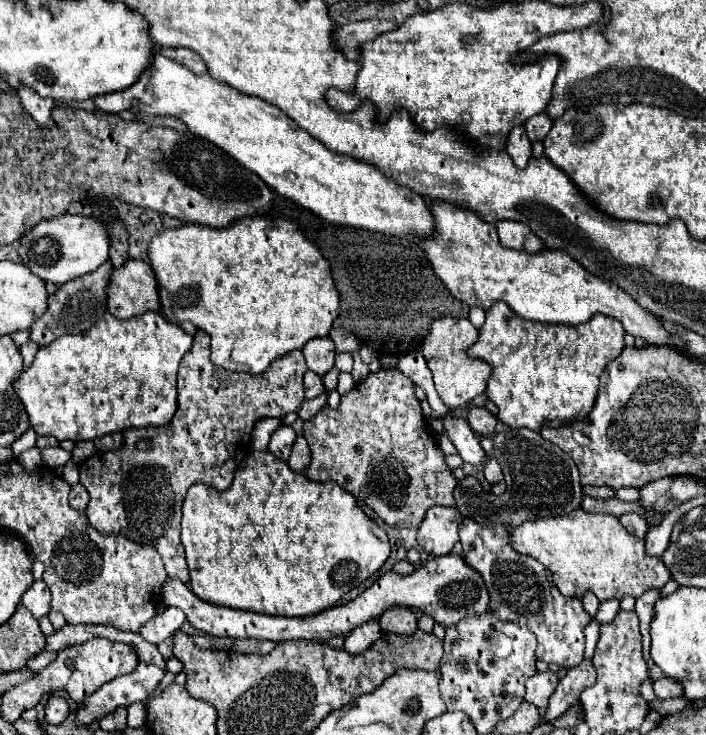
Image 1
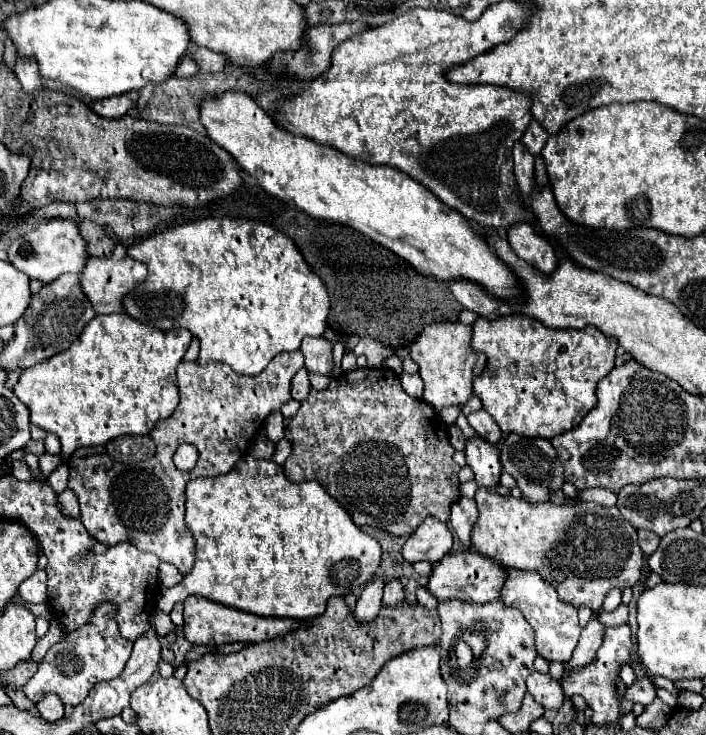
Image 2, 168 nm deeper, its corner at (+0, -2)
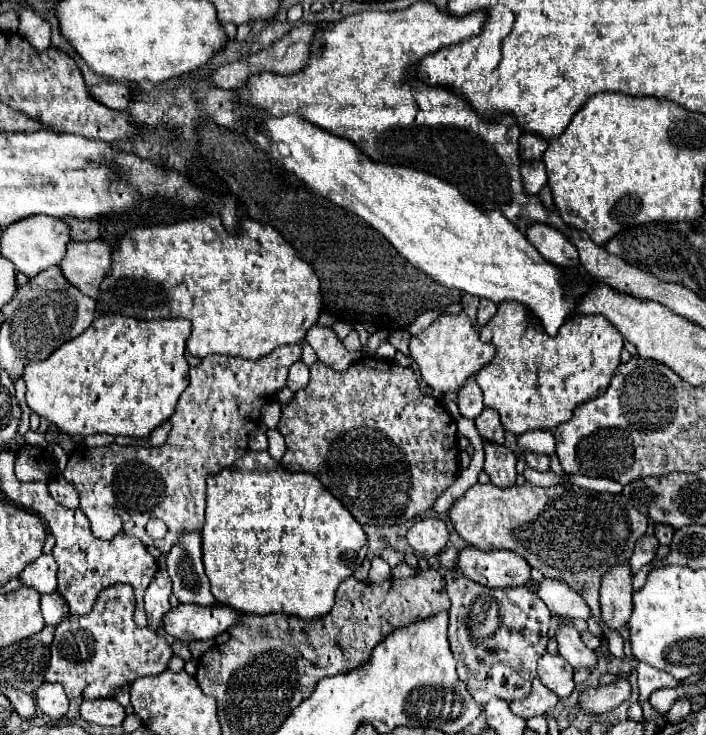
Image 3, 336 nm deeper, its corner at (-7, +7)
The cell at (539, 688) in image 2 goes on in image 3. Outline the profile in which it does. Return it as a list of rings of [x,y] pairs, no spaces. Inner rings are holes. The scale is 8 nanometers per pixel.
[[[546,652],[538,660],[538,678],[558,698],[566,698],[574,690],[572,666],[568,666],[568,662],[564,662],[564,658],[560,658],[560,654],[554,656],[554,654],[548,654]]]

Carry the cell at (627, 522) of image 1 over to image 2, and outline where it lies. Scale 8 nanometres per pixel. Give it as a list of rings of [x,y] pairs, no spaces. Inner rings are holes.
[[[639,529],[637,533],[639,533],[639,547],[641,547],[641,551],[645,555],[651,555],[657,549],[661,539],[657,535],[653,535],[653,531],[645,531],[645,529]]]

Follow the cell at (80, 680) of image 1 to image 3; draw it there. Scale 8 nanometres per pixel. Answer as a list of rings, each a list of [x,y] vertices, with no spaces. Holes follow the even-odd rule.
[[[116,584],[98,596],[94,608],[86,616],[66,616],[56,626],[50,648],[50,666],[46,682],[64,686],[72,700],[114,698],[120,686],[134,682],[138,676],[156,676],[168,668],[172,658],[170,644],[150,628],[138,628],[134,618],[134,592],[128,584]]]

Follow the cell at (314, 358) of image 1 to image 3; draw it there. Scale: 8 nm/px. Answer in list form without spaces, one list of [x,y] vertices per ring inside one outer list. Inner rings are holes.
[[[312,326],[306,334],[308,344],[314,348],[318,360],[336,372],[346,370],[350,364],[354,364],[362,354],[360,352],[348,352],[332,328],[326,326]]]

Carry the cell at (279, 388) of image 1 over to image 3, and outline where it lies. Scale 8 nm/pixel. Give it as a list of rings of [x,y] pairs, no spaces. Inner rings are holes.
[[[300,344],[280,346],[258,360],[246,360],[236,356],[206,356],[200,366],[190,368],[190,384],[182,392],[176,412],[172,414],[172,430],[162,446],[80,446],[70,454],[70,460],[62,472],[62,478],[70,482],[80,496],[80,510],[90,520],[90,530],[100,540],[112,540],[116,534],[130,534],[142,540],[146,546],[156,546],[162,554],[168,554],[182,530],[202,530],[206,508],[206,478],[232,466],[248,452],[248,432],[260,422],[260,408],[274,398],[278,390],[286,386],[290,366],[300,360]],[[160,518],[170,528],[164,540],[154,540],[146,534],[146,522]]]

